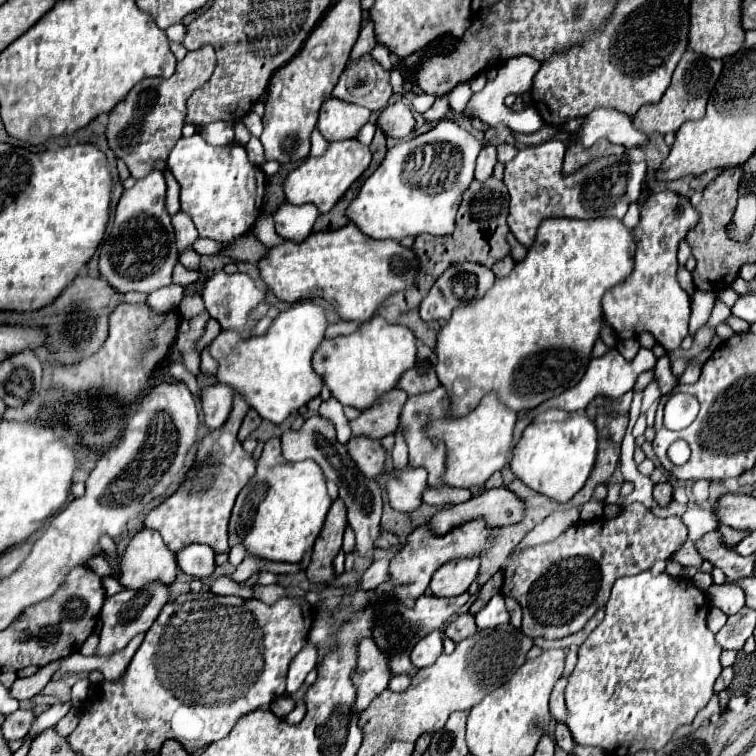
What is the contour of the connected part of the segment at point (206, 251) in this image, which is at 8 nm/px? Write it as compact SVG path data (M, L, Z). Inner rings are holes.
M198 239L194 245L194 251L198 251L200 255L218 255L222 249L226 249L230 243L220 243L214 239Z

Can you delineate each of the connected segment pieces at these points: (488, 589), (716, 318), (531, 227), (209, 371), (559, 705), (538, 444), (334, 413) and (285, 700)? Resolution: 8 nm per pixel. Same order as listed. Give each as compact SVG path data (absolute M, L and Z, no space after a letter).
M498 571L494 577L490 577L490 579L482 585L478 599L476 599L476 601L472 603L472 607L470 607L470 613L476 615L478 611L482 611L482 609L488 605L488 601L490 601L496 593L500 593L500 587L502 587L502 571Z
M716 301L716 305L714 305L714 311L712 311L712 315L710 315L710 319L708 319L706 327L714 329L716 325L720 325L720 323L726 323L726 319L728 319L730 315L732 315L732 313L730 313L730 307L728 307L728 305L724 305L722 301Z
M558 139L530 145L518 151L518 155L506 163L504 183L510 193L510 215L508 227L512 235L530 249L538 225L548 217L574 217L574 219L596 219L596 217L618 217L622 219L628 205L640 197L642 183L646 179L646 163L634 163L626 153L620 161L614 157L602 157L590 161L572 175L562 173L564 143Z
M204 349L202 351L202 361L200 361L200 371L204 375L216 375L216 369L218 369L218 363L210 357L210 353Z
M562 677L554 685L554 691L552 691L552 697L550 697L550 713L552 713L556 723L566 723L566 705L564 705L564 687L566 687L566 683L568 683L568 679Z
M548 409L538 413L532 423L524 429L522 439L514 447L510 461L512 473L530 489L558 501L570 501L588 481L598 453L598 429L584 411L562 411Z
M332 397L332 399L328 399L328 401L324 401L324 403L320 405L320 415L322 415L324 419L328 419L328 421L334 423L336 433L338 433L338 441L340 441L342 445L346 445L346 443L350 441L350 437L352 437L352 431L350 431L348 419L346 419L346 415L344 415L344 407Z
M284 695L284 697L278 697L274 703L272 703L272 707L270 707L270 711L276 715L276 717L280 717L280 719L284 719L292 709L296 707L296 703L288 697L288 695Z

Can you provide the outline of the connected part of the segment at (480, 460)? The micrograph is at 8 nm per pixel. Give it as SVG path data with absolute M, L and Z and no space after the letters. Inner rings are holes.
M488 393L480 405L464 417L444 417L428 425L432 441L446 443L446 475L444 483L450 487L482 487L496 471L500 471L512 453L512 437L518 413L508 409L496 393Z

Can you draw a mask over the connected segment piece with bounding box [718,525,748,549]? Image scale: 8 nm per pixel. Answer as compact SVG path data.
M720 525L718 529L720 529L720 535L722 535L724 545L730 547L730 549L734 549L738 545L738 541L742 541L748 535L748 531L738 531L738 529L732 529L728 525Z

